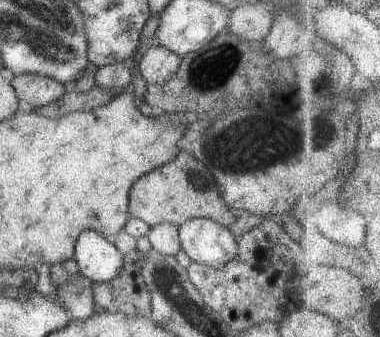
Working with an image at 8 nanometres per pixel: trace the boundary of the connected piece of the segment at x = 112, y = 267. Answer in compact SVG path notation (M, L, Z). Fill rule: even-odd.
M90 229L77 238L74 256L80 274L99 283L112 280L122 268L123 255L112 239Z

